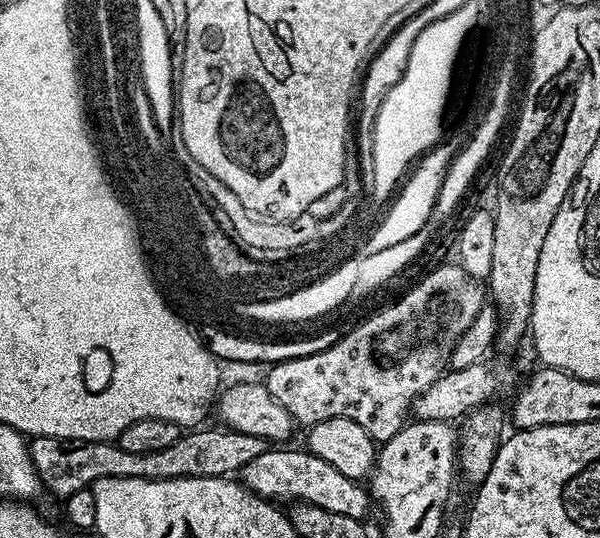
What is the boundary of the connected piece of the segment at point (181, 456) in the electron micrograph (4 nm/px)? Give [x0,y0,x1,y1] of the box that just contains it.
[29,427,269,498]

